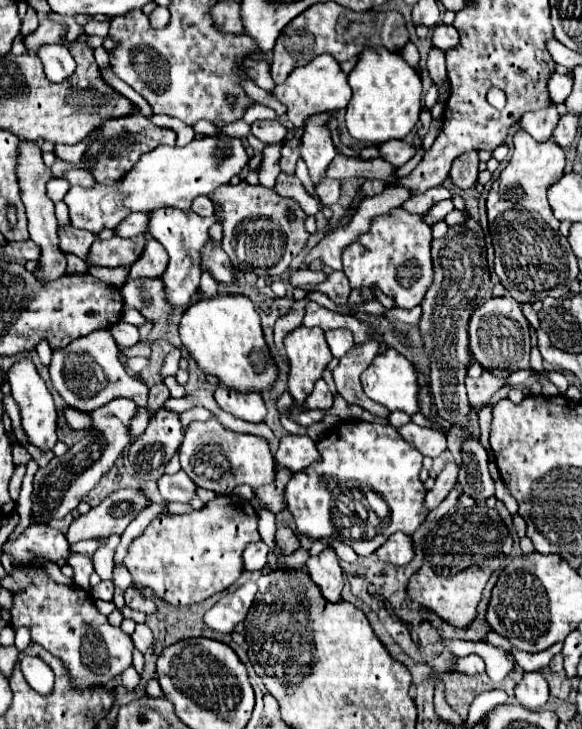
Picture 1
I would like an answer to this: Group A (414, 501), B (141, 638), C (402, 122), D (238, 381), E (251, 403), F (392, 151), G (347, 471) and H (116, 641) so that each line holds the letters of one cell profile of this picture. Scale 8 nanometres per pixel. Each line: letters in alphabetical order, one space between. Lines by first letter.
A G
B
C
D
E
F
H

